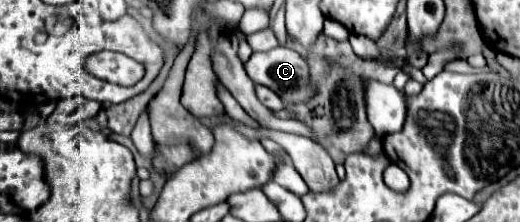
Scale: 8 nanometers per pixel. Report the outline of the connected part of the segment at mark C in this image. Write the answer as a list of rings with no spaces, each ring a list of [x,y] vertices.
[[[275,47],[265,53],[253,53],[245,63],[253,83],[281,93],[285,103],[301,103],[313,97],[307,61],[293,49]]]

